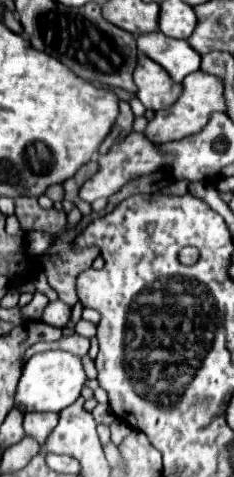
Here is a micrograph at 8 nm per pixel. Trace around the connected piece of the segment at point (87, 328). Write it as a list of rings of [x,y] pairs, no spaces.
[[[79,320],[77,326],[75,326],[75,332],[85,336],[85,338],[93,338],[97,334],[97,324],[93,324],[89,320]]]

